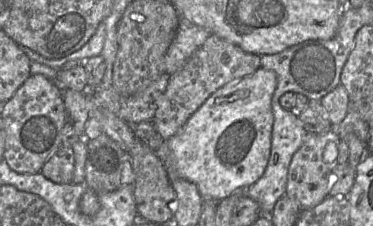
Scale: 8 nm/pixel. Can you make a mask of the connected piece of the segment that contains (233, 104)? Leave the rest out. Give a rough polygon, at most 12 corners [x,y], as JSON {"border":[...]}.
{"border":[[276,73],[216,90],[165,141],[218,203],[263,175]]}

